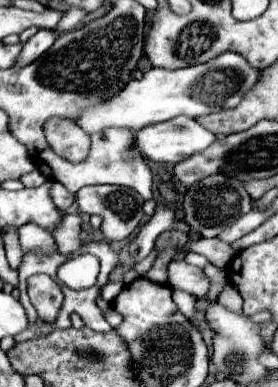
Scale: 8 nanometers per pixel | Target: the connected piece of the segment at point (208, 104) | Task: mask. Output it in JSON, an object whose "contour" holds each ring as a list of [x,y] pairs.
{"contour":[[[230,50],[222,52],[214,60],[188,68],[178,68],[178,70],[152,68],[142,76],[142,80],[128,82],[128,86],[120,92],[120,96],[108,100],[108,104],[100,104],[100,108],[86,108],[86,112],[82,112],[76,124],[84,128],[88,134],[92,134],[112,126],[140,130],[144,126],[166,122],[180,114],[190,118],[200,118],[220,110],[236,108],[242,102],[244,94],[258,80],[260,80],[260,70],[252,68],[248,60],[244,60],[244,56],[240,56],[238,52],[230,52]]]}

